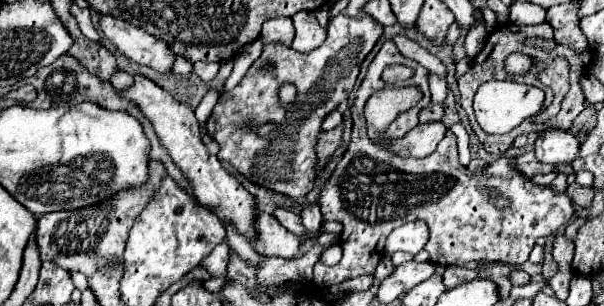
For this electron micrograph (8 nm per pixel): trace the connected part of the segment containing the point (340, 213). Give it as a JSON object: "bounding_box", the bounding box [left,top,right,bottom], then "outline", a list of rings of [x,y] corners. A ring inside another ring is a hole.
{"bounding_box":[313,41,576,285],"outline":[[[384,41],[382,49],[376,53],[374,61],[370,63],[368,67],[368,73],[366,77],[362,79],[362,85],[358,89],[358,95],[356,95],[356,101],[352,105],[352,121],[354,121],[354,127],[352,127],[352,139],[338,163],[338,167],[332,171],[330,179],[326,181],[326,185],[322,187],[322,191],[318,193],[318,201],[320,201],[320,207],[322,207],[322,217],[324,221],[338,221],[342,223],[342,233],[340,233],[340,247],[344,251],[342,255],[342,261],[334,267],[326,267],[322,262],[318,261],[313,269],[313,281],[316,285],[336,285],[336,283],[342,283],[346,279],[352,279],[352,277],[360,277],[360,275],[372,275],[376,265],[380,263],[380,259],[384,257],[384,241],[386,237],[396,229],[400,227],[402,223],[408,223],[408,221],[424,221],[430,229],[430,239],[426,243],[426,251],[430,255],[430,261],[436,263],[436,265],[466,265],[470,261],[502,261],[502,263],[514,263],[514,265],[520,265],[520,261],[526,261],[536,239],[538,237],[546,237],[546,235],[552,235],[556,233],[562,225],[568,225],[574,215],[576,215],[576,207],[572,203],[572,199],[568,197],[566,191],[554,191],[552,185],[548,187],[540,187],[536,183],[532,183],[532,179],[528,179],[526,175],[519,173],[513,166],[512,161],[514,158],[500,157],[496,159],[494,163],[491,163],[483,171],[476,171],[476,173],[470,173],[466,167],[460,165],[458,161],[458,145],[456,145],[455,135],[448,129],[444,139],[439,143],[436,151],[430,155],[430,157],[424,157],[424,159],[400,159],[396,155],[392,155],[390,151],[378,151],[378,145],[374,145],[368,135],[366,135],[366,121],[364,121],[364,103],[366,99],[378,91],[378,89],[384,89],[384,87],[390,87],[386,85],[380,75],[382,71],[392,65],[392,63],[398,63],[398,65],[406,65],[406,67],[412,67],[416,73],[414,77],[410,77],[404,85],[418,85],[424,93],[424,99],[418,101],[410,111],[398,115],[394,119],[394,123],[390,123],[386,135],[388,137],[402,137],[404,133],[408,133],[416,123],[418,123],[418,113],[420,109],[424,109],[428,103],[430,103],[430,89],[428,89],[428,69],[424,69],[420,63],[404,57],[398,47],[394,45],[394,41]],[[480,187],[498,187],[504,195],[510,197],[512,201],[512,207],[508,211],[496,211],[492,205],[486,203],[486,199],[480,195]]]}

